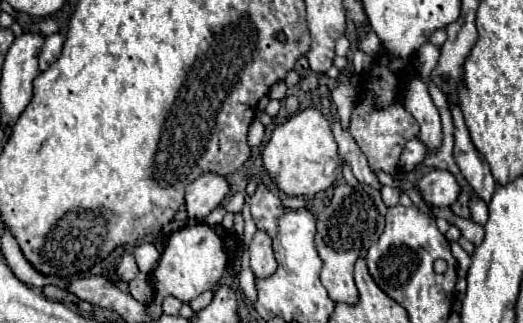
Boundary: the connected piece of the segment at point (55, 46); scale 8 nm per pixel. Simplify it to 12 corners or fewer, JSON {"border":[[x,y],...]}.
{"border":[[61,34],[45,38],[39,70],[47,70],[63,50]]}

